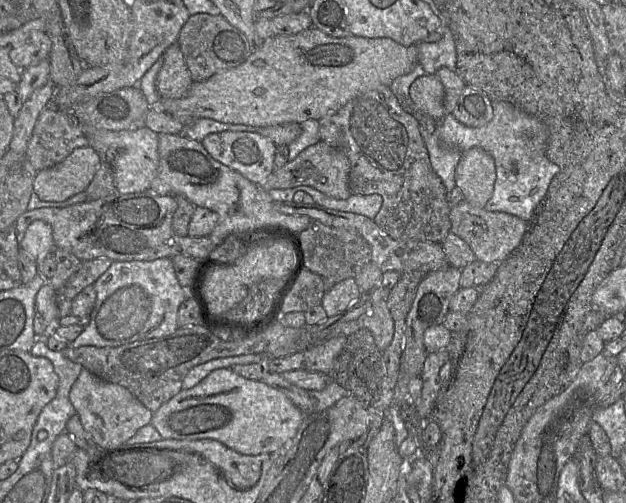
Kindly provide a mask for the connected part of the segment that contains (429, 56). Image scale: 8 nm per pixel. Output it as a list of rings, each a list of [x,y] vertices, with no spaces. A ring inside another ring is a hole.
[[[442,25],[441,39],[437,42],[421,42],[418,46],[418,64],[426,74],[434,74],[441,67],[455,71],[457,53],[455,41],[447,26]]]

